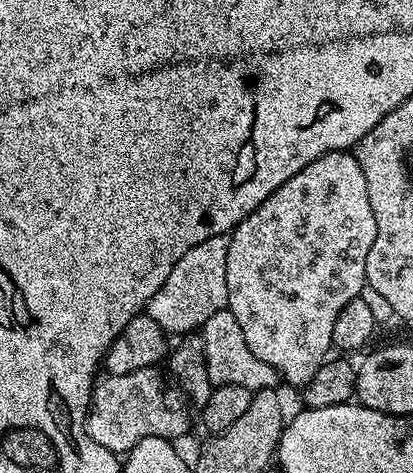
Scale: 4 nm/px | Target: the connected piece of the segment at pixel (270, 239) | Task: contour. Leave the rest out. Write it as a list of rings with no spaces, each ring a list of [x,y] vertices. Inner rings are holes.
[[[332,150],[311,160],[307,168],[295,172],[291,180],[275,188],[275,192],[229,234],[227,308],[235,320],[239,320],[247,348],[251,348],[263,364],[271,364],[282,383],[304,388],[327,361],[327,355],[333,350],[331,332],[335,329],[335,319],[351,300],[362,297],[366,289],[365,269],[371,244],[375,244],[375,212],[371,212],[363,168],[359,168],[356,153],[349,150]]]

